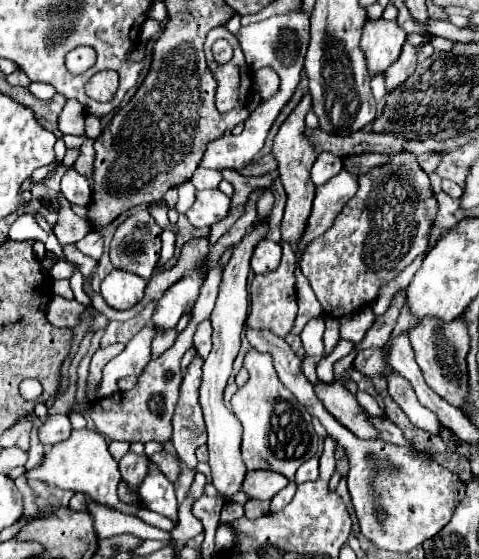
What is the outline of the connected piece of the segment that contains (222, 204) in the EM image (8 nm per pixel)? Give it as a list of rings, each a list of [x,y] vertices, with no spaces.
[[[202,190],[196,192],[194,206],[186,212],[190,224],[196,228],[202,226],[214,226],[216,222],[224,220],[230,214],[230,198],[216,190]]]

